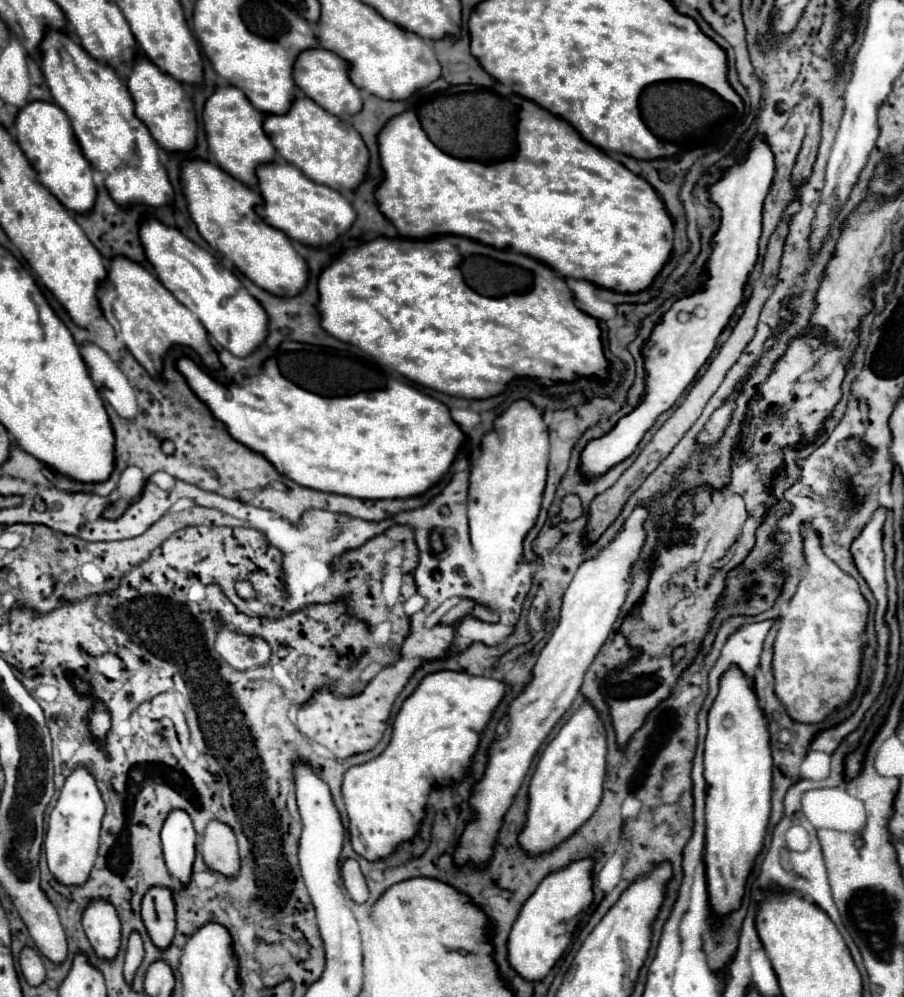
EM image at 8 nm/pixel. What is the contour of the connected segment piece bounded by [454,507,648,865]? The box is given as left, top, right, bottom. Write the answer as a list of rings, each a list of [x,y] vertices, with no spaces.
[[[636,507],[626,519],[620,535],[596,557],[584,561],[566,589],[558,625],[540,651],[536,665],[532,667],[532,679],[524,685],[522,693],[508,705],[506,715],[498,721],[496,735],[488,751],[490,759],[486,771],[470,791],[470,809],[474,809],[474,821],[466,823],[458,841],[458,849],[454,851],[454,861],[458,861],[458,865],[466,865],[466,861],[482,865],[482,861],[490,857],[490,849],[494,849],[494,837],[498,837],[498,825],[502,825],[502,817],[510,809],[534,755],[578,695],[582,677],[602,643],[608,639],[626,599],[626,591],[630,587],[630,567],[638,559],[640,547],[644,543],[646,515],[648,511],[644,507]]]

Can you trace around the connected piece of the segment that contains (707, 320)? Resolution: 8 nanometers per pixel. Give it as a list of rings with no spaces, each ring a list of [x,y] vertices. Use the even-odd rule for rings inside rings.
[[[754,137],[748,143],[748,151],[744,159],[728,169],[724,169],[722,177],[708,185],[710,201],[720,207],[722,223],[712,237],[712,249],[706,263],[706,281],[702,289],[682,297],[672,305],[654,325],[642,355],[644,355],[644,395],[632,413],[618,419],[618,423],[602,437],[588,441],[584,451],[580,453],[580,467],[584,481],[592,481],[594,477],[602,477],[614,465],[628,459],[644,433],[654,425],[656,417],[668,411],[676,399],[684,393],[684,389],[694,381],[698,369],[708,361],[718,335],[728,325],[734,309],[742,301],[742,289],[756,265],[758,259],[758,239],[762,231],[762,203],[768,193],[774,175],[774,155],[764,137]]]

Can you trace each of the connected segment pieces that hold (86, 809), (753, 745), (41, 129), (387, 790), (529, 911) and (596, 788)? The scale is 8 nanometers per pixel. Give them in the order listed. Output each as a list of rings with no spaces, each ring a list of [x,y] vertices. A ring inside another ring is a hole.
[[[78,767],[64,783],[58,803],[50,813],[48,831],[44,837],[48,869],[60,885],[84,885],[96,861],[100,821],[104,817],[104,801],[94,783],[94,777]]]
[[[730,665],[720,677],[720,691],[714,705],[708,711],[708,733],[704,741],[704,779],[708,781],[706,791],[706,841],[704,841],[704,863],[712,909],[718,915],[730,913],[740,907],[746,877],[754,865],[756,855],[762,849],[764,833],[770,815],[770,793],[772,793],[772,755],[770,755],[770,733],[768,719],[758,705],[752,679],[748,679],[738,665]]]
[[[32,101],[26,103],[18,115],[16,115],[16,137],[18,145],[32,163],[32,167],[38,173],[38,181],[58,197],[58,201],[74,211],[74,213],[86,213],[92,209],[96,199],[96,187],[92,181],[92,167],[88,159],[82,155],[82,149],[74,137],[72,125],[66,117],[66,113],[56,103],[46,101]]]
[[[456,671],[426,675],[402,703],[392,739],[376,759],[350,767],[344,775],[342,795],[348,811],[352,847],[368,861],[390,855],[398,843],[410,841],[424,817],[426,799],[436,785],[460,781],[476,753],[480,731],[504,697],[506,685]]]
[[[590,859],[570,863],[568,867],[544,877],[534,895],[522,905],[520,915],[514,921],[508,937],[508,961],[522,979],[526,981],[544,979],[548,971],[554,967],[554,963],[568,949],[571,940],[571,936],[566,933],[568,919],[574,919],[578,913],[582,913],[594,899],[590,871],[592,871]]]
[[[584,703],[546,745],[536,765],[530,781],[526,825],[518,835],[522,849],[530,849],[530,857],[534,857],[534,853],[546,853],[546,849],[554,849],[558,841],[566,841],[574,829],[580,829],[594,815],[594,809],[598,809],[604,775],[606,733],[596,709],[590,703]]]

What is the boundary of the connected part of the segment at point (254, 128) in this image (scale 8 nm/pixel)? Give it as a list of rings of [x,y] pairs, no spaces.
[[[232,85],[216,87],[216,91],[206,99],[204,111],[202,111],[209,160],[246,185],[254,185],[256,183],[256,175],[254,175],[256,167],[260,163],[272,161],[276,155],[270,139],[266,137],[266,133],[262,129],[262,119],[264,119],[264,115],[250,105],[250,101],[242,93],[242,89],[232,87]]]

